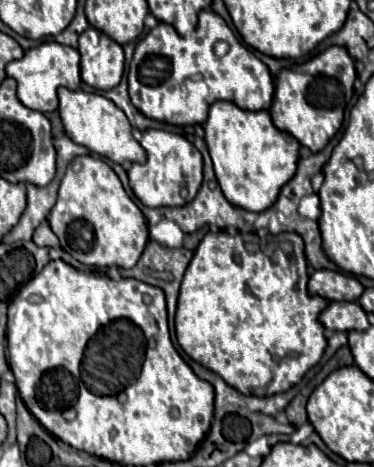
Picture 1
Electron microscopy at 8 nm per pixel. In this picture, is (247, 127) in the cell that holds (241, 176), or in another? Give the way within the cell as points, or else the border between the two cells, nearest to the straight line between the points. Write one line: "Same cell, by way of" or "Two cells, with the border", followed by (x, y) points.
Same cell, by way of (239, 156)

